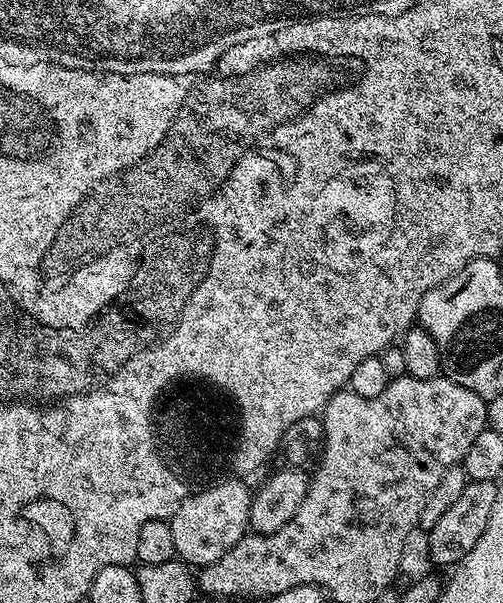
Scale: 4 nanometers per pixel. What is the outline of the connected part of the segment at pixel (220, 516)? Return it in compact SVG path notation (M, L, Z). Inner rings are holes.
M219 480L191 494L169 519L173 528L175 558L192 568L202 568L221 560L225 552L233 548L248 533L249 508L252 491L247 490L243 480ZM231 481L231 482L223 482Z

